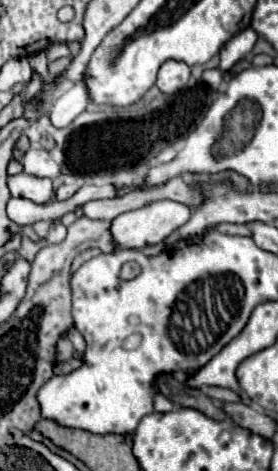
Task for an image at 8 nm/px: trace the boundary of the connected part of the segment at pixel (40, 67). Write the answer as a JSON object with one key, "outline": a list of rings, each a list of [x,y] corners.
{"outline":[[[37,52],[37,54],[29,56],[29,64],[43,76],[43,80],[45,80],[43,88],[47,88],[47,84],[51,84],[51,74],[47,70],[47,56],[45,56],[45,52]]]}

